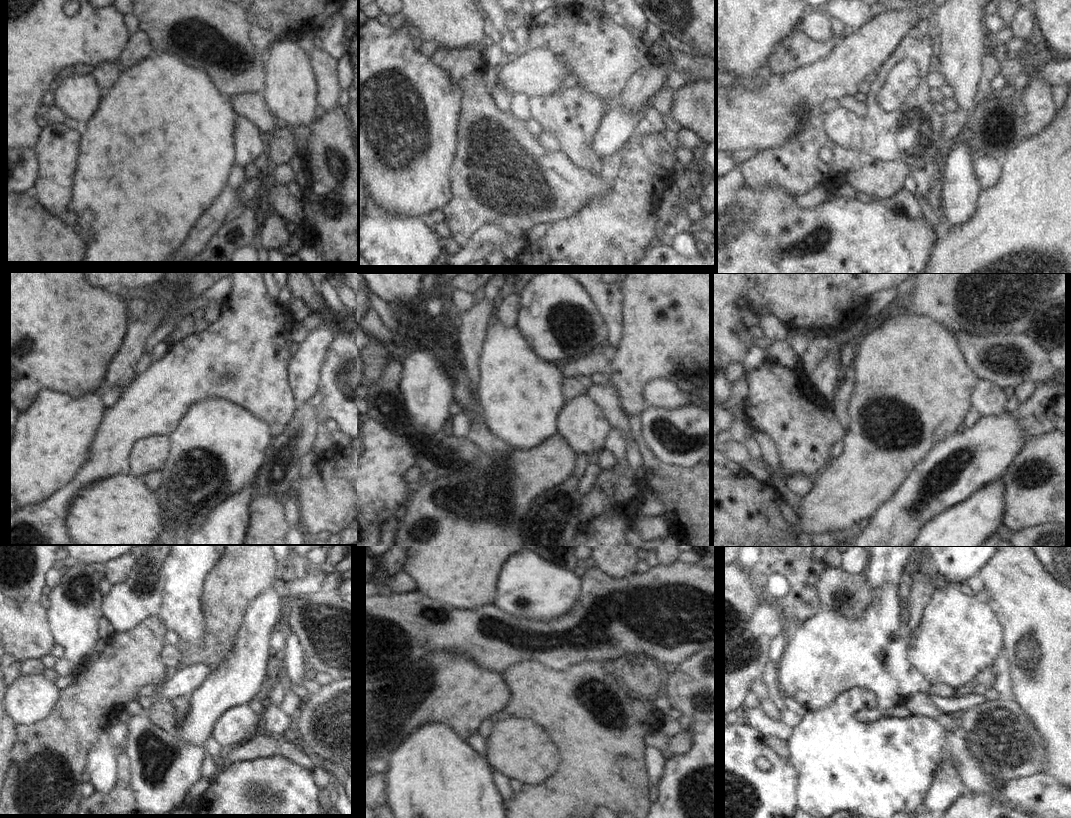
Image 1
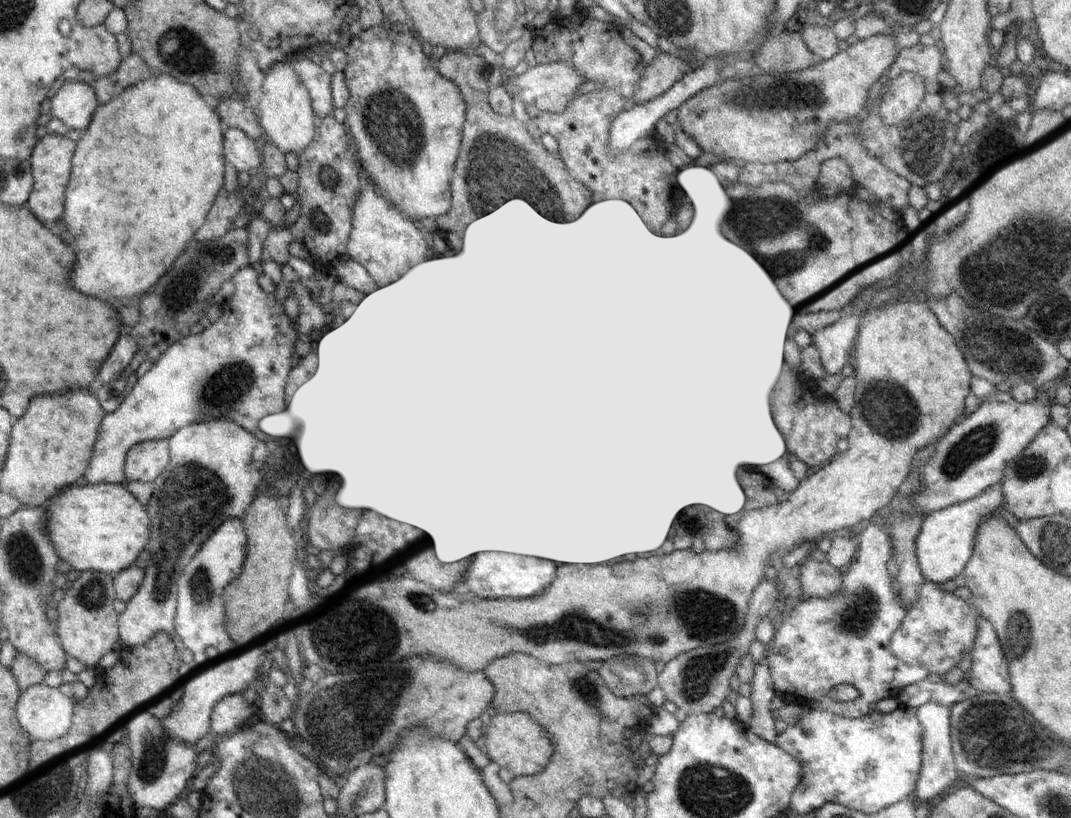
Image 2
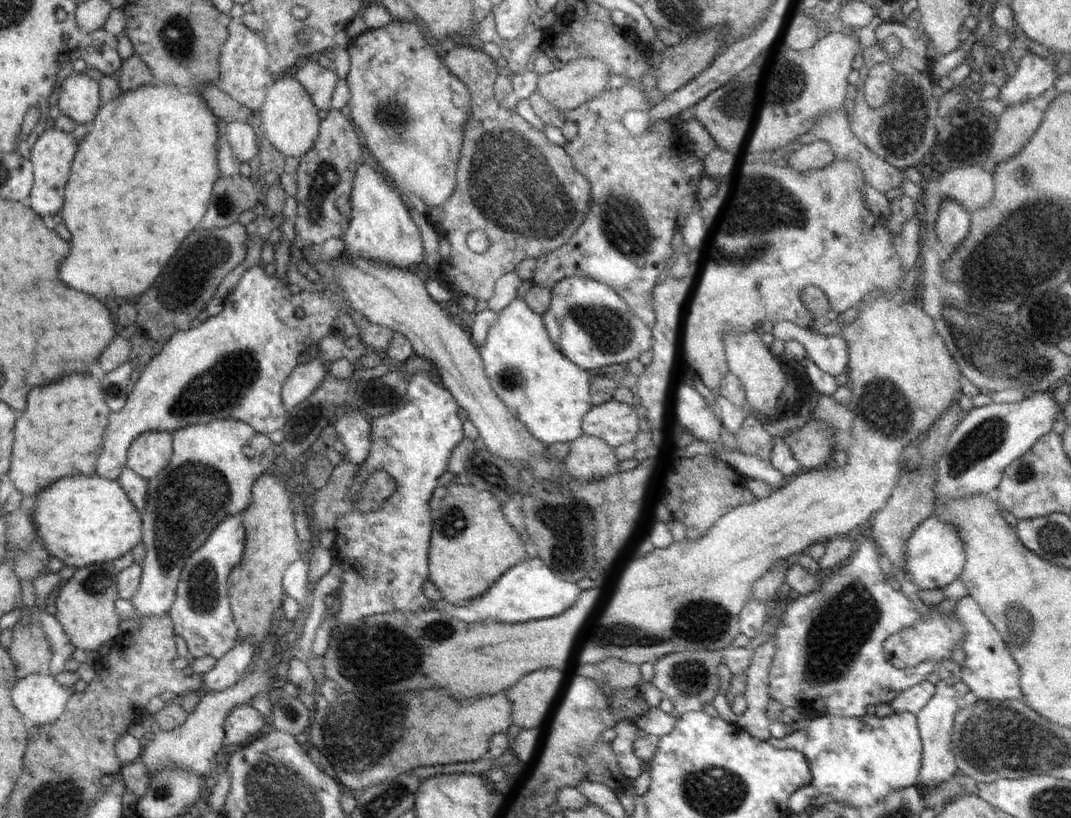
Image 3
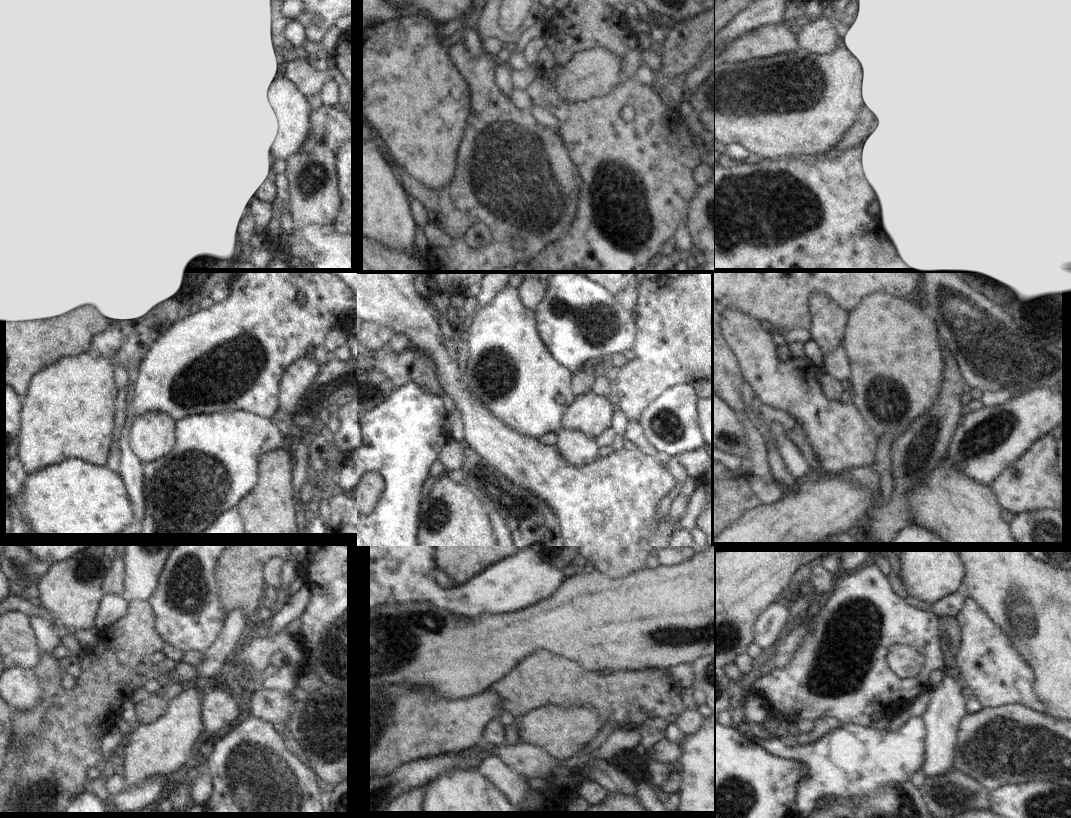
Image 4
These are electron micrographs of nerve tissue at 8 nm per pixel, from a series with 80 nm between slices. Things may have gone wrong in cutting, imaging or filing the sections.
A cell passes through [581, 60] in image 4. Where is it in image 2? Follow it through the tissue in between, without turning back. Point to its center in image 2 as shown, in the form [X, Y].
[551, 87]

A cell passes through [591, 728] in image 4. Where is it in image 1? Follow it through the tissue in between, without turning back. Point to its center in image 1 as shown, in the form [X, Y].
[521, 749]

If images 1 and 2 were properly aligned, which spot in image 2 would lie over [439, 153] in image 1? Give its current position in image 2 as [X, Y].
[440, 168]

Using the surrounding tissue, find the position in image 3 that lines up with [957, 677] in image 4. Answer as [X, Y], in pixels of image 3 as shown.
[953, 670]

